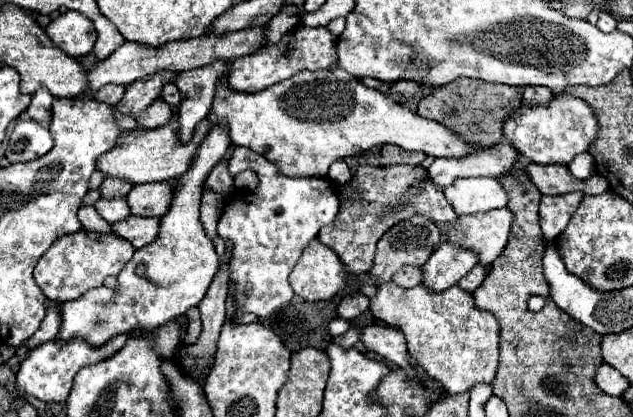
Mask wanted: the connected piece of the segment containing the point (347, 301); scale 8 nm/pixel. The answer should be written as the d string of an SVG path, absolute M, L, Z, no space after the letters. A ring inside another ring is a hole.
M356 291L352 295L342 297L342 301L338 303L338 309L336 311L338 311L338 315L342 319L348 319L350 321L350 319L362 315L366 309L368 309L368 301L364 301L364 295L360 291Z

